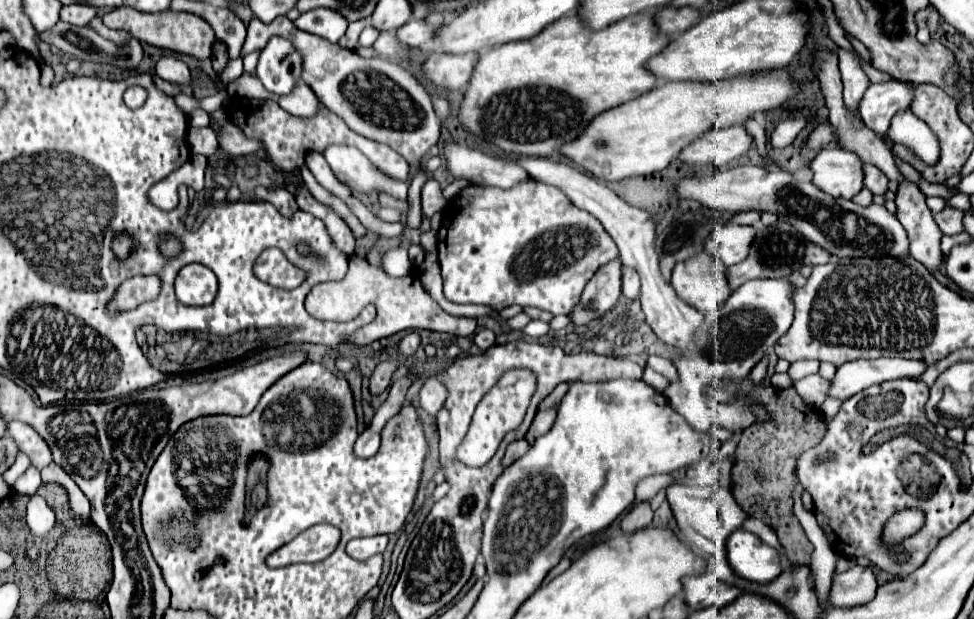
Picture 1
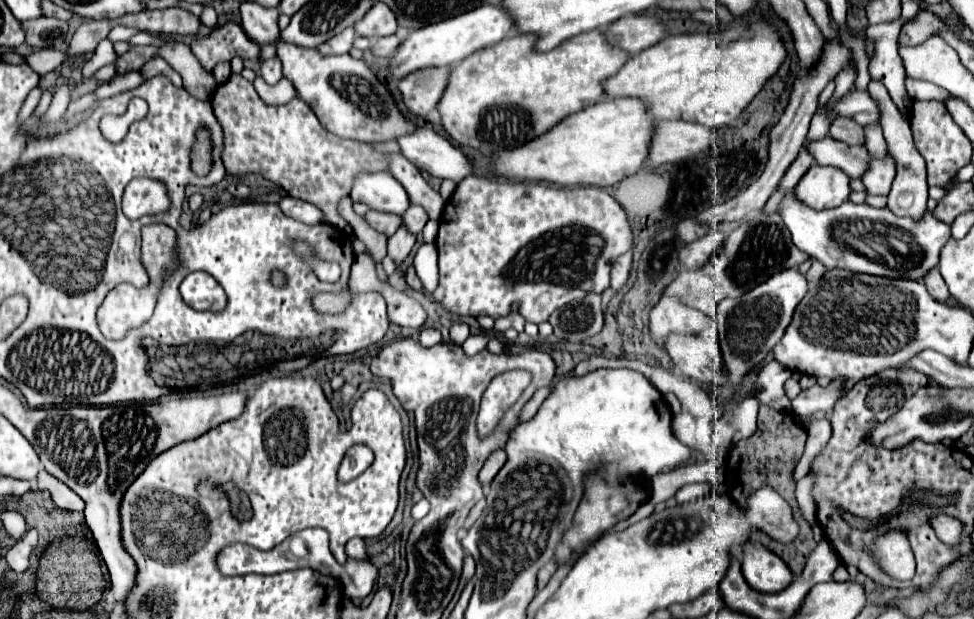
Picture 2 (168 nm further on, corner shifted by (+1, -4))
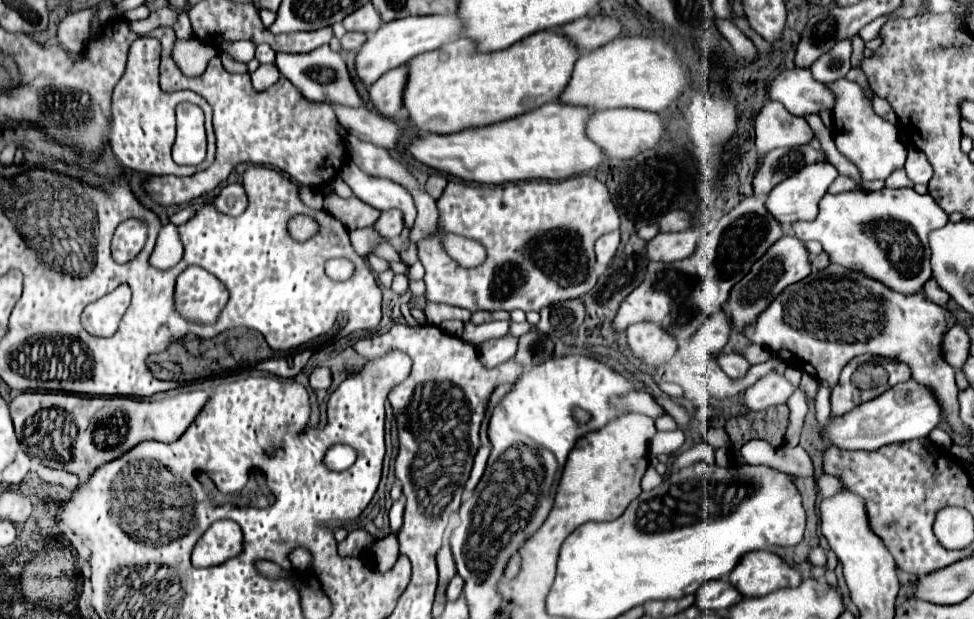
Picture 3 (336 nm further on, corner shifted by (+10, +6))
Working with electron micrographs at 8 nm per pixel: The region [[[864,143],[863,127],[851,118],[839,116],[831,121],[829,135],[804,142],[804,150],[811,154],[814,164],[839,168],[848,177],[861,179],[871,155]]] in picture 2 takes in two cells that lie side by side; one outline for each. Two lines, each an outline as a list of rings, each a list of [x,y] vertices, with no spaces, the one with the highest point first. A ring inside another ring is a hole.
[[[835,117],[829,127],[829,135],[835,141],[845,142],[848,145],[864,145],[865,133],[863,127],[851,118]]]
[[[830,135],[804,142],[804,150],[811,154],[814,164],[839,168],[852,179],[863,177],[871,155],[865,145],[848,145],[845,142],[835,141]]]

